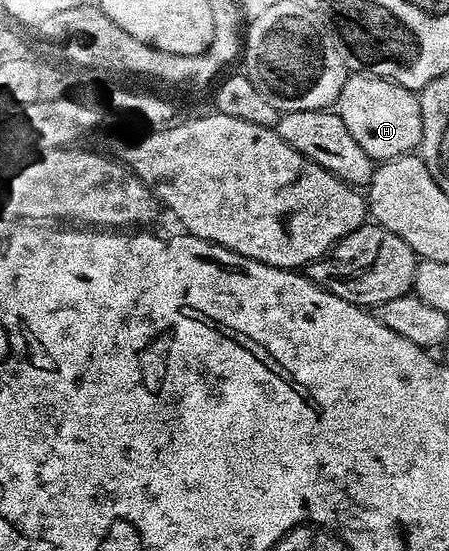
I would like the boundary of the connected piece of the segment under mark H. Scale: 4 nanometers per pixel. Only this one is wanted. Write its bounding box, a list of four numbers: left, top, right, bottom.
[338,73,422,162]

